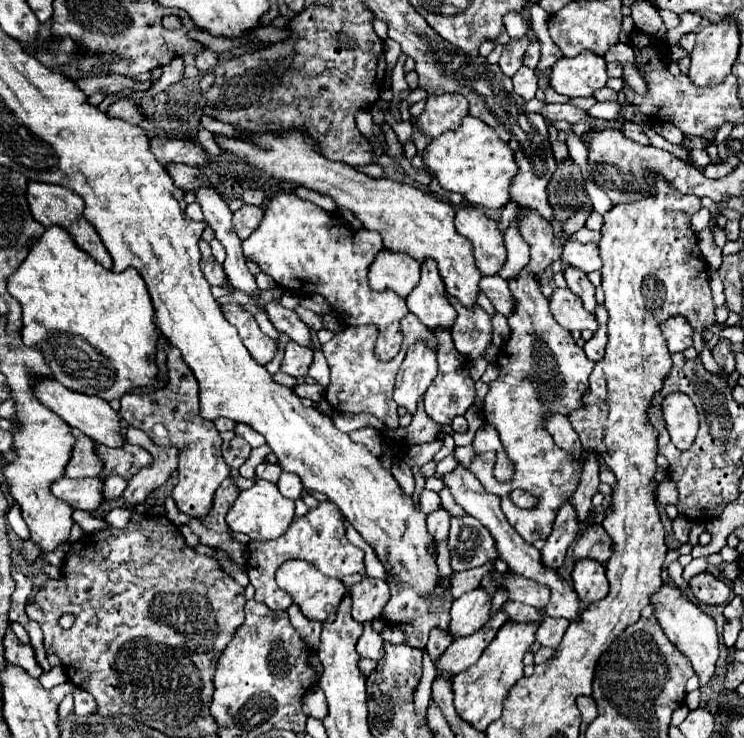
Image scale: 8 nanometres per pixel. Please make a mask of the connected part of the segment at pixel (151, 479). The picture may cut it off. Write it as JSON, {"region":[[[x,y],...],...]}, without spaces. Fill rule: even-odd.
{"region":[[[128,427],[126,435],[128,435],[128,441],[132,445],[140,445],[148,453],[152,453],[152,457],[154,457],[154,463],[150,463],[150,467],[142,467],[142,471],[138,471],[130,479],[130,483],[128,483],[128,487],[126,487],[124,495],[122,495],[126,499],[128,507],[136,507],[136,505],[142,505],[146,501],[150,491],[154,491],[156,487],[164,485],[172,477],[172,473],[178,467],[180,449],[154,445],[152,439],[140,429]]]}

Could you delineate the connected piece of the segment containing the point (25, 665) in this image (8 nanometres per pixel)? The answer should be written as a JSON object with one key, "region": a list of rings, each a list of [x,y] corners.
{"region":[[[8,631],[6,637],[4,637],[4,649],[6,649],[6,661],[8,663],[22,667],[32,677],[40,677],[42,675],[42,669],[34,659],[32,647],[26,645],[26,643],[20,643],[12,631]]]}

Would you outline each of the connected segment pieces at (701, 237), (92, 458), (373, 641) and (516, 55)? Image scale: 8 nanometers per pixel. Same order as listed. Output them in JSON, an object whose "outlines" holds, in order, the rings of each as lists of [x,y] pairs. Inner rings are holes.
{"outlines":[[[[710,209],[710,223],[708,223],[708,227],[702,229],[696,235],[698,249],[700,249],[702,257],[708,261],[712,271],[716,271],[722,265],[722,251],[720,251],[720,247],[716,247],[716,243],[712,239],[712,227],[716,225],[716,217],[718,217],[718,213],[714,213],[714,209]]],[[[74,431],[74,437],[76,437],[76,445],[64,477],[70,477],[70,479],[100,477],[100,471],[104,469],[104,465],[100,463],[100,457],[96,455],[92,439],[88,439],[86,435],[80,435],[80,431]]],[[[364,623],[364,631],[358,639],[358,645],[356,645],[356,651],[362,655],[362,657],[370,657],[374,661],[380,661],[382,655],[384,655],[384,639],[378,631],[372,629],[372,623]]],[[[522,35],[520,39],[512,39],[512,41],[504,47],[502,57],[500,57],[500,61],[498,61],[498,67],[500,67],[500,71],[502,71],[504,75],[508,75],[508,77],[516,75],[516,71],[522,67],[522,59],[524,59],[524,53],[526,53],[528,45],[530,45],[530,39],[528,39],[526,35]]]]}

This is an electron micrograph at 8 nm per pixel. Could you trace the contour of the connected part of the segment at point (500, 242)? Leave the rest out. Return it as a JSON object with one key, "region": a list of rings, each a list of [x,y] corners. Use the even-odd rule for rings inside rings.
{"region":[[[476,207],[456,211],[456,231],[474,245],[476,265],[482,275],[496,275],[506,263],[506,247],[498,225]]]}

